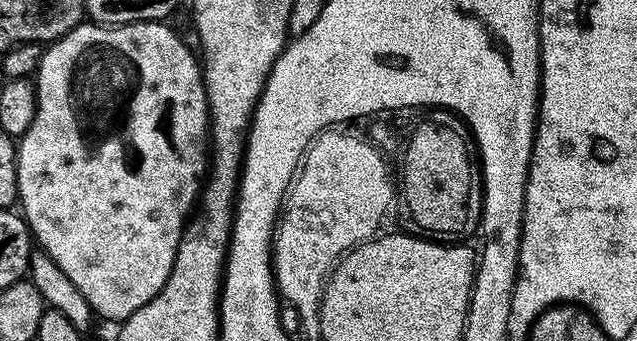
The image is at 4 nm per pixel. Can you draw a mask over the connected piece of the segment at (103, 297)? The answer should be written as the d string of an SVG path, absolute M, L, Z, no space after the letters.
M84 21L65 33L65 37L56 39L44 50L39 69L33 76L37 93L33 125L29 125L17 143L17 203L21 214L31 229L34 242L50 259L57 261L57 266L63 270L65 277L69 277L69 281L73 281L73 285L77 285L81 297L89 301L92 312L98 318L100 315L103 319L122 321L161 293L165 281L169 281L169 273L177 257L177 245L192 214L191 206L194 203L196 206L209 175L209 112L201 63L196 52L194 55L183 44L182 37L167 26L171 25L166 22L127 23L124 27L105 27L101 23Z

